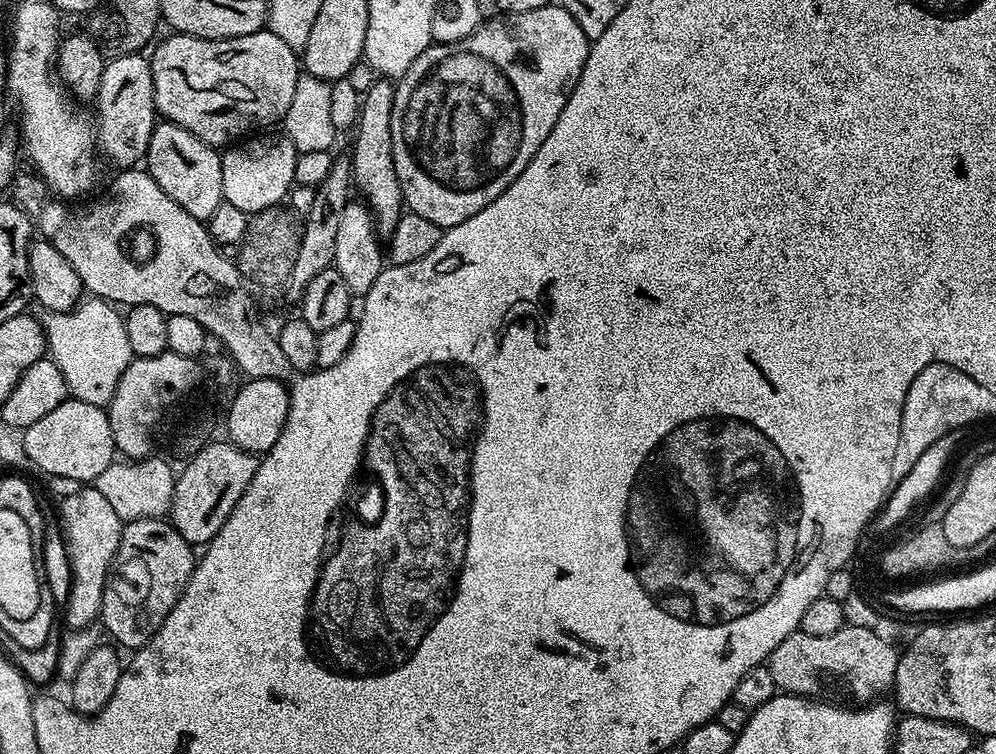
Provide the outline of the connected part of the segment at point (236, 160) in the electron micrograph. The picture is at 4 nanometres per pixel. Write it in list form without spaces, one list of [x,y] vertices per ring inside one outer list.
[[[268,132],[251,137],[229,147],[221,155],[222,182],[225,203],[235,211],[249,214],[279,205],[295,183],[295,168],[299,152],[288,136]]]

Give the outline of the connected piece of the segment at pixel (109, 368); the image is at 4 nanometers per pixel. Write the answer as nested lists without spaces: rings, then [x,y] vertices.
[[[99,298],[85,299],[82,308],[85,308],[85,312],[81,316],[79,311],[73,310],[47,317],[48,352],[66,378],[71,399],[106,406],[134,355],[127,341],[124,316],[120,312],[108,312],[103,316],[100,311],[106,308],[106,304]]]

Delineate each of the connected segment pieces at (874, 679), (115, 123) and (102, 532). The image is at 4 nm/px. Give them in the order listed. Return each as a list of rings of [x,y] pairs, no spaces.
[[[845,624],[842,630],[838,630],[835,634],[826,634],[826,638],[814,638],[810,634],[806,634],[802,631],[792,632],[785,640],[778,642],[776,649],[771,652],[767,658],[766,666],[770,670],[770,675],[774,677],[774,682],[776,683],[777,689],[781,693],[787,694],[789,696],[807,696],[809,698],[815,698],[817,700],[823,700],[825,702],[843,702],[848,706],[867,706],[880,696],[884,691],[891,689],[896,683],[896,667],[900,661],[900,656],[898,651],[896,652],[897,645],[891,640],[883,640],[878,634],[874,634],[874,630],[866,630],[862,626],[850,626]]]
[[[144,54],[111,57],[102,70],[94,107],[97,112],[94,116],[94,144],[99,155],[101,152],[120,170],[139,165],[148,155],[150,138],[158,123],[149,57]]]
[[[94,486],[81,487],[73,496],[61,499],[58,506],[60,506],[58,523],[72,571],[68,602],[63,605],[62,612],[69,629],[81,628],[87,624],[97,623],[108,570],[118,550],[122,521],[118,514],[114,514],[110,502],[106,502],[106,498],[102,498],[102,494],[98,494]]]

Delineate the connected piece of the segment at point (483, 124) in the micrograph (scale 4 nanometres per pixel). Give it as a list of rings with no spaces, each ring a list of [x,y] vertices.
[[[549,2],[546,6],[542,6],[542,10],[530,10],[526,14],[510,14],[509,16],[500,14],[497,17],[497,20],[485,19],[480,28],[474,30],[470,38],[462,38],[462,42],[453,44],[433,42],[425,52],[418,54],[418,58],[414,58],[414,66],[410,66],[410,70],[406,70],[406,74],[399,77],[394,84],[396,93],[394,94],[394,108],[390,114],[390,138],[392,139],[394,170],[398,174],[404,202],[407,211],[422,214],[422,218],[430,218],[430,222],[434,222],[442,230],[458,226],[466,222],[466,218],[478,214],[478,210],[490,206],[490,202],[494,202],[494,198],[498,198],[498,194],[505,192],[510,182],[514,182],[514,178],[518,178],[518,174],[526,170],[530,158],[538,154],[538,146],[542,146],[550,130],[554,130],[554,122],[558,122],[558,114],[562,114],[562,106],[566,106],[582,74],[582,66],[586,66],[590,47],[589,38],[586,34],[582,34],[582,26],[578,26],[578,22],[574,22],[574,18],[565,8],[561,8],[559,3]]]

